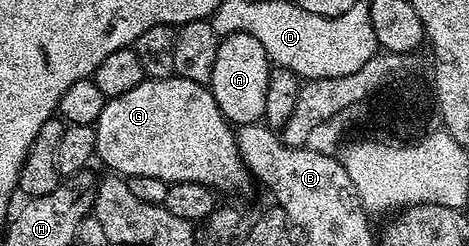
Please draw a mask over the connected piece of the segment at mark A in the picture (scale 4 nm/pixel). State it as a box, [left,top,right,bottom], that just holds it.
[208,33,271,126]

